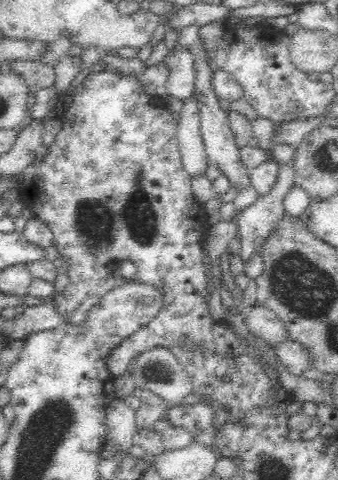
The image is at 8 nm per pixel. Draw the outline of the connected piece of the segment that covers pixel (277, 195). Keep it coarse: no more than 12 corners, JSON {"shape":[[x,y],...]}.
{"shape":[[295,157],[277,163],[270,192],[237,214],[240,257],[248,262],[285,216]]}

